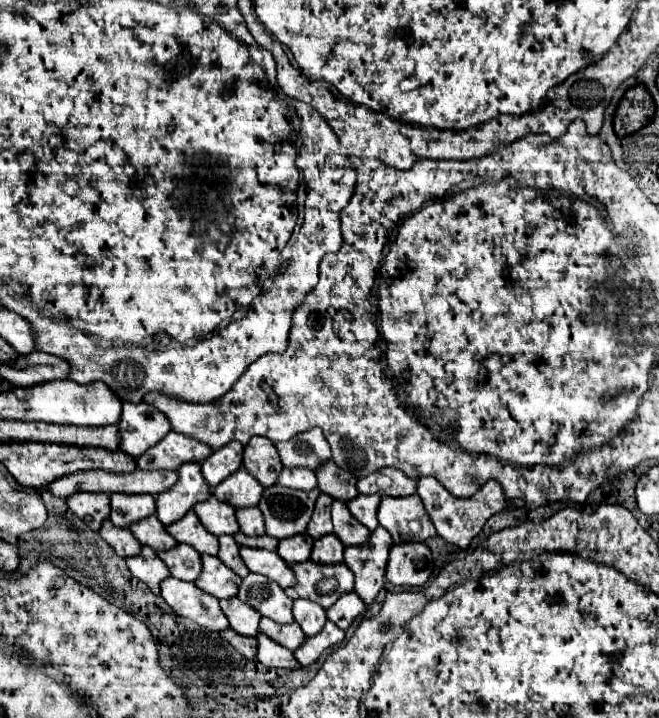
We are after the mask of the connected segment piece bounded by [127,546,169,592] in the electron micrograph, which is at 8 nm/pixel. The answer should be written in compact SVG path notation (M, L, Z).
M143 546L137 556L127 558L127 566L129 566L131 574L135 578L139 578L141 582L145 582L153 592L159 592L159 582L169 576L167 566L163 566L163 562L159 562L155 550L151 550L149 546Z

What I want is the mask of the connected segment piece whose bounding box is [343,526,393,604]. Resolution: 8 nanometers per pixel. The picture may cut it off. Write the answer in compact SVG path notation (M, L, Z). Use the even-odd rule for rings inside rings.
M377 526L371 532L369 540L361 546L347 546L345 548L345 564L355 574L355 592L365 604L371 604L385 582L385 566L389 548L393 546L391 534Z

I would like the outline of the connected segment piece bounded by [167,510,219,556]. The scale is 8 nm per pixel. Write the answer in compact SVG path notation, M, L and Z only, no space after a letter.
M189 510L181 520L177 520L175 524L167 526L167 532L177 540L177 542L185 542L189 546L193 546L199 554L217 554L217 536L211 534L209 530L203 528L203 524L199 522L197 514L193 510Z

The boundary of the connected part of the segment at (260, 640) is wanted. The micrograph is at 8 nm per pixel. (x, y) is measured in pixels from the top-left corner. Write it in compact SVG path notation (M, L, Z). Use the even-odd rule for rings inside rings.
M263 632L257 634L257 660L269 668L299 668L299 662L295 662L293 652L283 648Z

